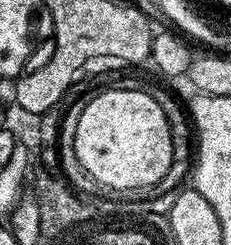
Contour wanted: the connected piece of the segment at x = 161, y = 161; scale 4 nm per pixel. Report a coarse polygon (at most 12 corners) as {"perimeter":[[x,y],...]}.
{"perimeter":[[140,89],[97,92],[78,163],[108,189],[172,169],[169,114]]}

